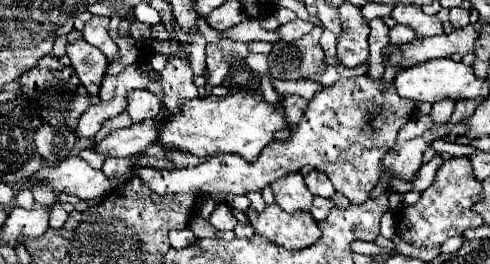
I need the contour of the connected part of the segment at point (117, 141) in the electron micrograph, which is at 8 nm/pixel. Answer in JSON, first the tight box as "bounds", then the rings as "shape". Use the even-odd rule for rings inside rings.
{"bounds":[94,103,166,157],"shape":[[[162,103],[158,115],[152,121],[130,125],[126,129],[112,131],[106,139],[94,145],[96,151],[100,151],[106,157],[132,157],[136,153],[146,151],[150,145],[158,139],[158,125],[166,121],[166,107]]]}

